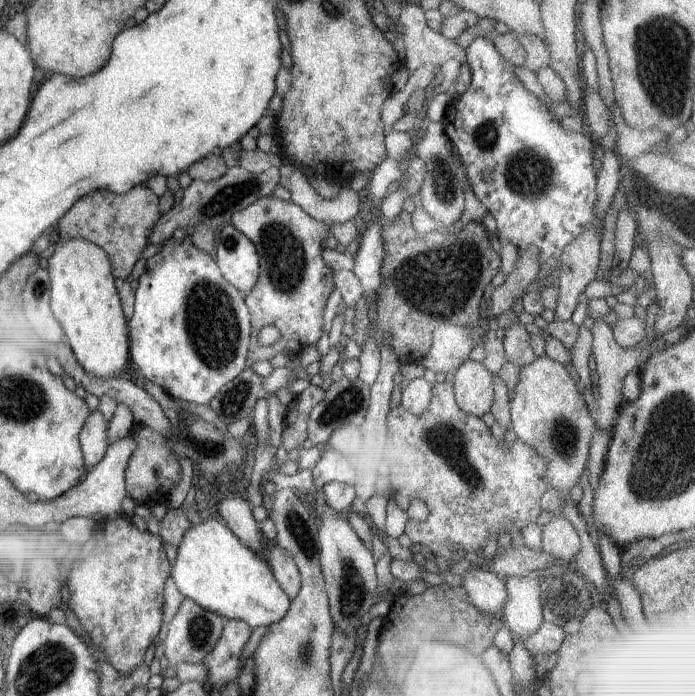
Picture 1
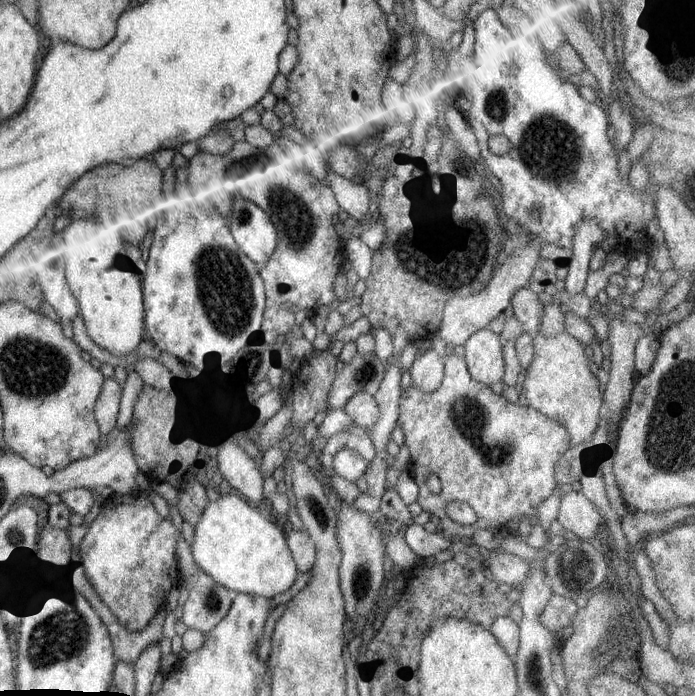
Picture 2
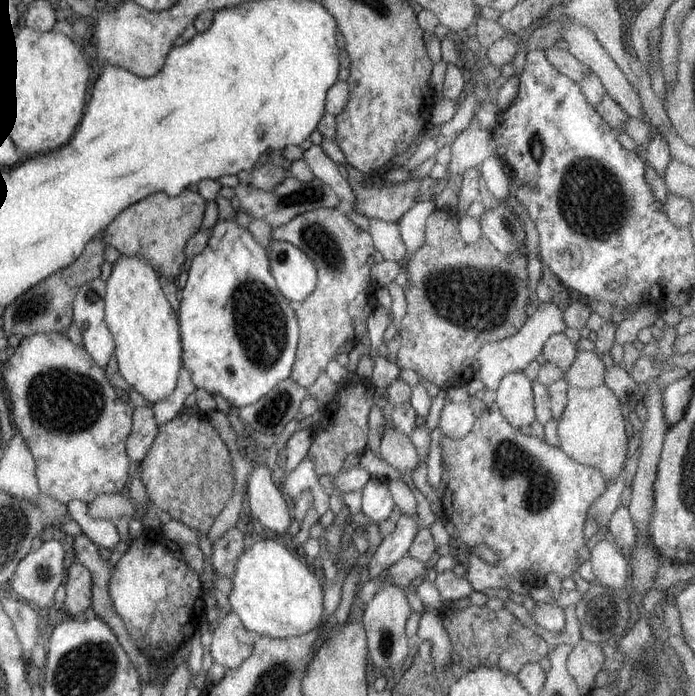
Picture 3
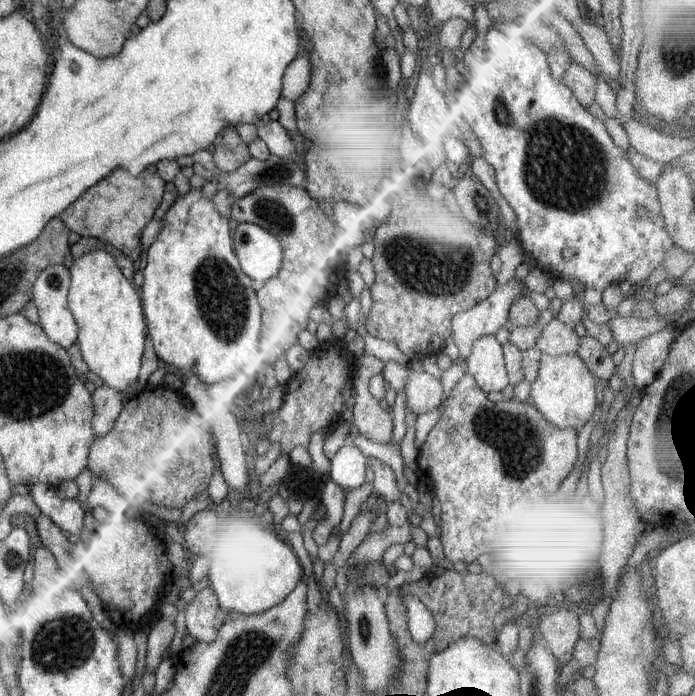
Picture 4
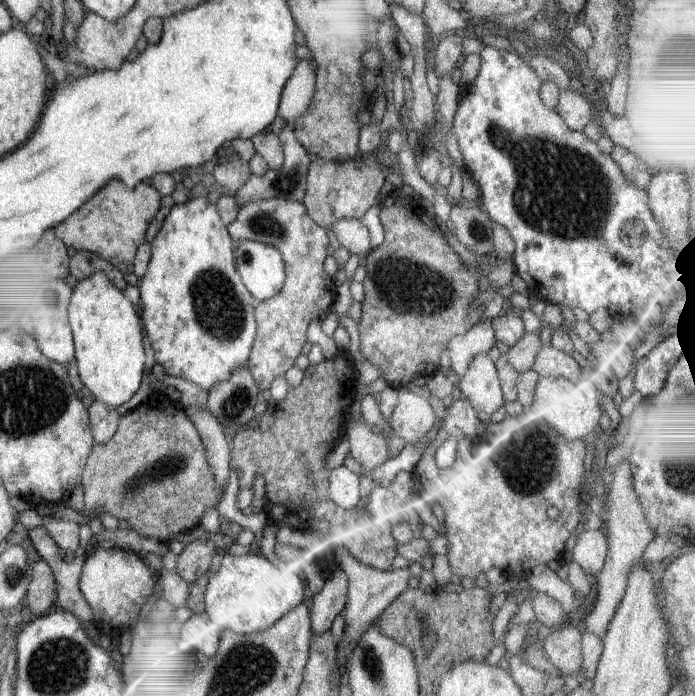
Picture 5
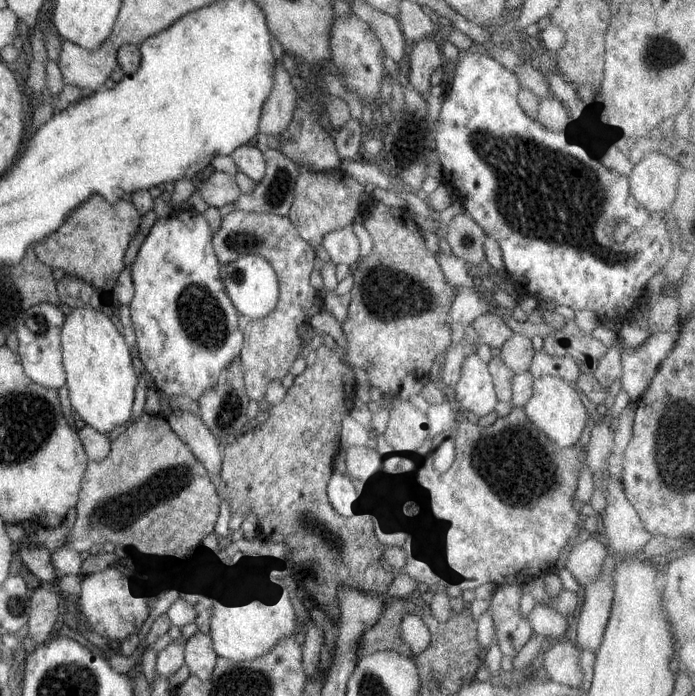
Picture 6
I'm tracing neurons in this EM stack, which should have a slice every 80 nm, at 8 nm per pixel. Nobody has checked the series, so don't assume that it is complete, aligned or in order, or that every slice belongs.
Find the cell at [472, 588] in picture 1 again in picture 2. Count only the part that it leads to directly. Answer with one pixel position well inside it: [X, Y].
[508, 569]

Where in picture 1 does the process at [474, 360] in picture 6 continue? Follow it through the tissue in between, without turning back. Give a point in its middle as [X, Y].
[473, 390]

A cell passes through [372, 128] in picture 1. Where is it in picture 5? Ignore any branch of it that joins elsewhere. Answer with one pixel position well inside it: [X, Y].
[324, 2]

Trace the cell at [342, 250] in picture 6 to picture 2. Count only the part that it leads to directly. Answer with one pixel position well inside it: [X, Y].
[353, 198]

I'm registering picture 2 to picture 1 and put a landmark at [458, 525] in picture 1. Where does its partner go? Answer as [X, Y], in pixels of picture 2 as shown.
[467, 496]

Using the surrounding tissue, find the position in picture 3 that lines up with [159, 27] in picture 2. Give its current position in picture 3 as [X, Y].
[205, 60]

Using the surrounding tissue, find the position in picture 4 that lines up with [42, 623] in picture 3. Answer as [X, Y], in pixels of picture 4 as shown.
[10, 610]

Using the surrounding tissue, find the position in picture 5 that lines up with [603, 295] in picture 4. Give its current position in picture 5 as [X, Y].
[592, 317]

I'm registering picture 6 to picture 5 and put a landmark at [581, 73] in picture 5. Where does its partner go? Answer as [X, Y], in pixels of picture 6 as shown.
[555, 73]

